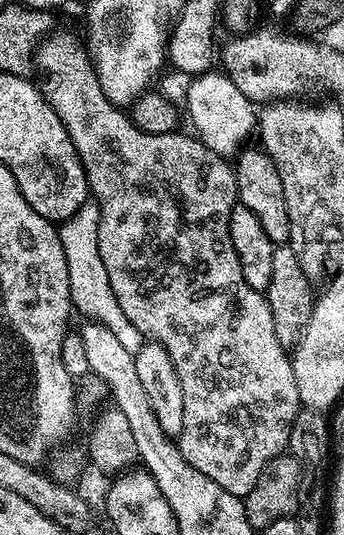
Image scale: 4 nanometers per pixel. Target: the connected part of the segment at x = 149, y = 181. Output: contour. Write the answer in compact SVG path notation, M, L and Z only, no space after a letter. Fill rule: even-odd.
M56 31L40 40L34 54L34 67L40 71L38 86L42 97L58 113L62 125L66 125L66 133L70 133L70 141L74 141L74 149L84 166L88 178L88 189L91 198L98 205L100 220L98 221L98 253L106 265L106 273L110 277L110 289L114 289L114 297L118 297L118 305L122 305L122 313L130 317L137 329L151 340L160 342L170 353L170 361L174 361L174 369L178 373L178 381L182 381L182 429L178 436L178 446L182 457L198 469L198 473L206 473L210 481L222 485L226 493L234 493L241 497L254 489L254 481L258 481L258 473L275 455L285 454L292 422L302 410L298 397L298 381L294 381L294 369L289 352L281 346L274 333L274 319L270 317L270 305L265 292L250 289L246 285L246 277L242 277L242 265L238 261L238 253L234 253L234 245L230 241L230 213L238 205L236 198L236 173L233 164L225 156L216 155L205 143L191 134L183 133L146 133L136 127L132 119L121 108L116 107L102 93L102 85L98 85L96 70L88 57L88 49L83 38L80 39L72 31Z

